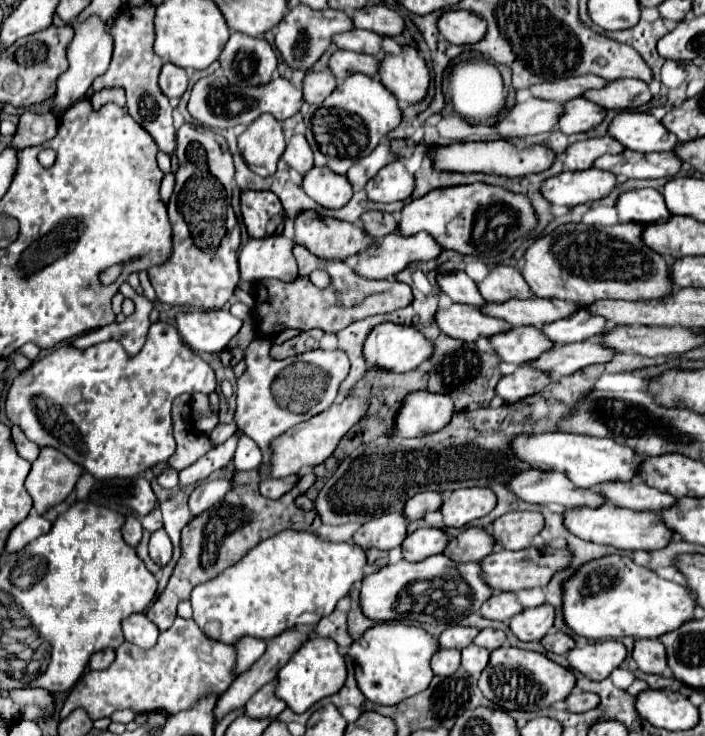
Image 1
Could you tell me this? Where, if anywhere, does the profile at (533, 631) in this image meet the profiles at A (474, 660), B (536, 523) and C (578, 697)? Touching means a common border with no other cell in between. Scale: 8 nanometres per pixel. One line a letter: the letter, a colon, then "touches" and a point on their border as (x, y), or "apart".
A: apart
B: apart
C: apart

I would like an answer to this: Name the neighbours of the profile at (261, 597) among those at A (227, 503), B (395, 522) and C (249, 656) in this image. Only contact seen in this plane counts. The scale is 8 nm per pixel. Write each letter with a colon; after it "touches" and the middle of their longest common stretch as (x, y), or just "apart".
A: touches (244, 555)
B: touches (357, 545)
C: touches (250, 638)

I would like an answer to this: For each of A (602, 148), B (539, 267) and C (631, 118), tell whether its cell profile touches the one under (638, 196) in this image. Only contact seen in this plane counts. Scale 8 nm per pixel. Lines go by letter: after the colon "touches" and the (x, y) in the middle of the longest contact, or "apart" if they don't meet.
A: apart
B: touches (631, 222)
C: apart

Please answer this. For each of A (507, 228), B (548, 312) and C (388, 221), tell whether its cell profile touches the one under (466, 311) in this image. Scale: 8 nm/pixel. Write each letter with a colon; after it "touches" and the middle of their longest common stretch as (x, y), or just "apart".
A: apart
B: touches (495, 317)
C: apart

